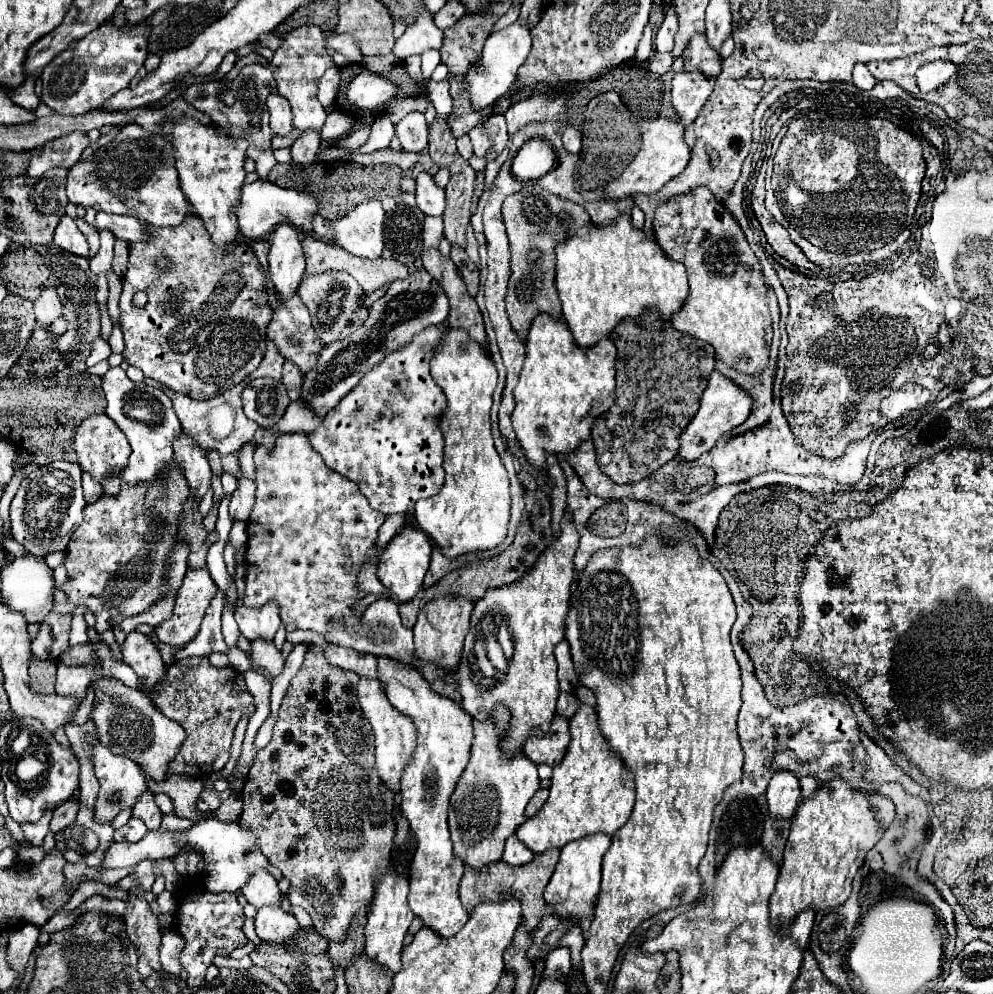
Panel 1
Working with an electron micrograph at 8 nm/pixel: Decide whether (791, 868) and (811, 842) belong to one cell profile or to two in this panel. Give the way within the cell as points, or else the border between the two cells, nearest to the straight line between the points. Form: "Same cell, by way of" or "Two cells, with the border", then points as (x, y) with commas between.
Same cell, by way of (800, 855)

